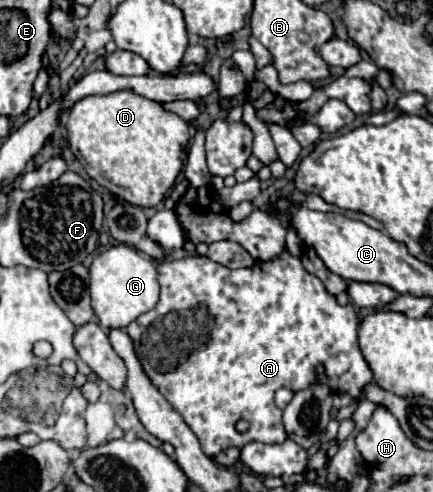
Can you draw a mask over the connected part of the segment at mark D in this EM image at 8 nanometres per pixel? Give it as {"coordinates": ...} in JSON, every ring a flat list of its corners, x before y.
{"coordinates":[[128,90,112,92,106,96,86,96,76,102,70,108,66,132,70,150,84,164,92,179,112,194,122,196,126,202,140,208,158,206,164,200,166,192,174,186,174,180,184,166,186,146,190,142,190,124,186,120,172,112,166,112,158,102,152,102]]}

